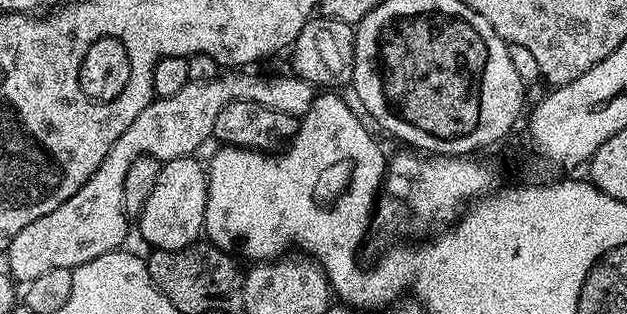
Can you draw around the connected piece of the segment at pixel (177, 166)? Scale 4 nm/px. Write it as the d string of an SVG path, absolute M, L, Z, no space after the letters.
M191 155L161 163L158 183L138 217L140 236L149 249L182 250L201 239L208 205L208 173L196 159Z

